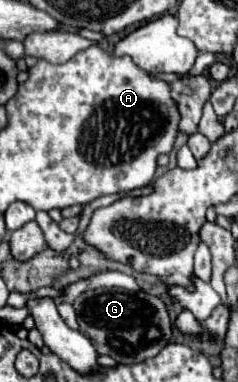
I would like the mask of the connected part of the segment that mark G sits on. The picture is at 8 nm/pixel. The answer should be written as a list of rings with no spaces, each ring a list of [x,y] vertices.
[[[101,287],[79,295],[73,303],[79,317],[79,331],[85,333],[97,353],[113,357],[117,363],[141,363],[155,357],[171,339],[171,319],[167,307],[159,297],[143,291],[129,291],[117,287]]]

